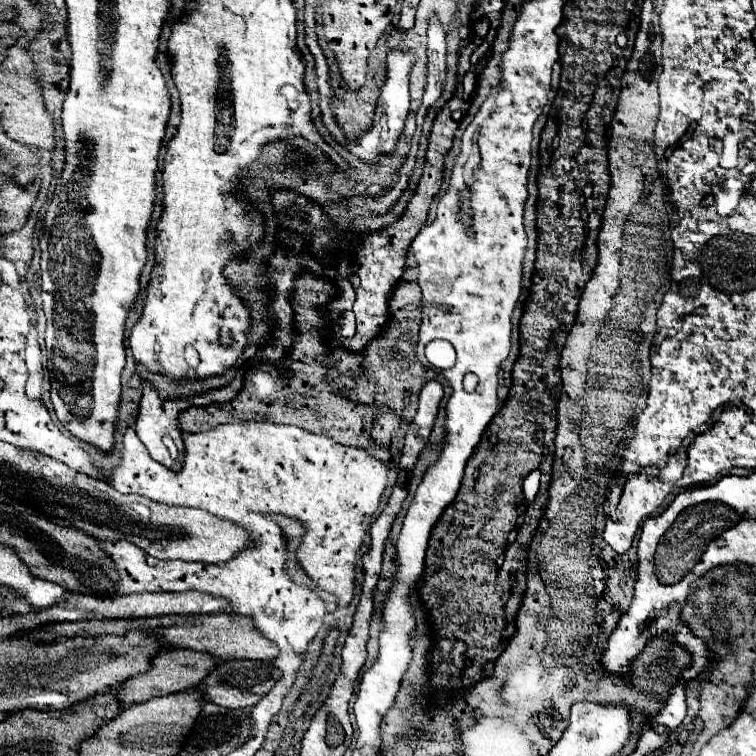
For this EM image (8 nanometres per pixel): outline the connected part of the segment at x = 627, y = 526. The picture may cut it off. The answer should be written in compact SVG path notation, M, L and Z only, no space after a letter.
M628 472L624 488L622 488L622 498L616 506L616 522L609 518L606 520L604 542L612 546L612 550L616 550L618 554L624 554L630 548L632 538L636 530L640 528L640 524L650 516L650 510L656 510L664 502L664 498L672 492L672 486L674 484L664 482L660 476L648 476L644 472Z

